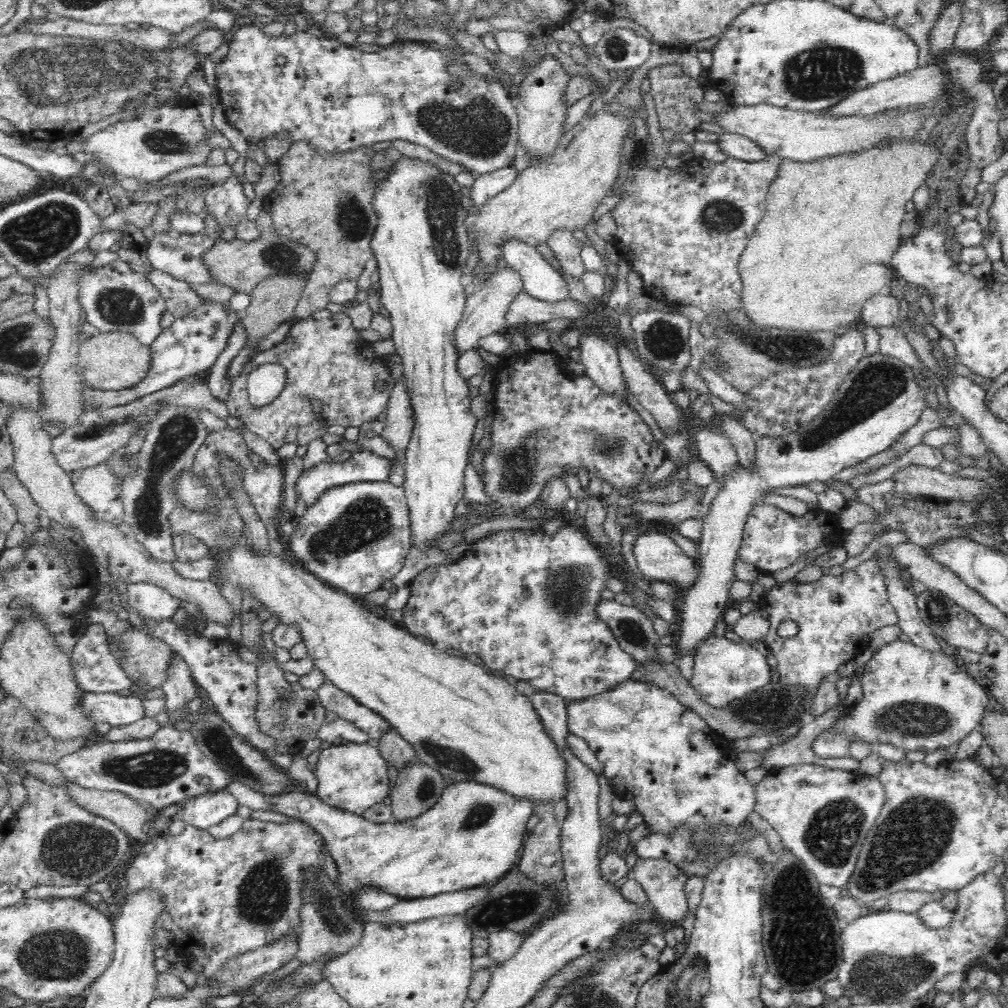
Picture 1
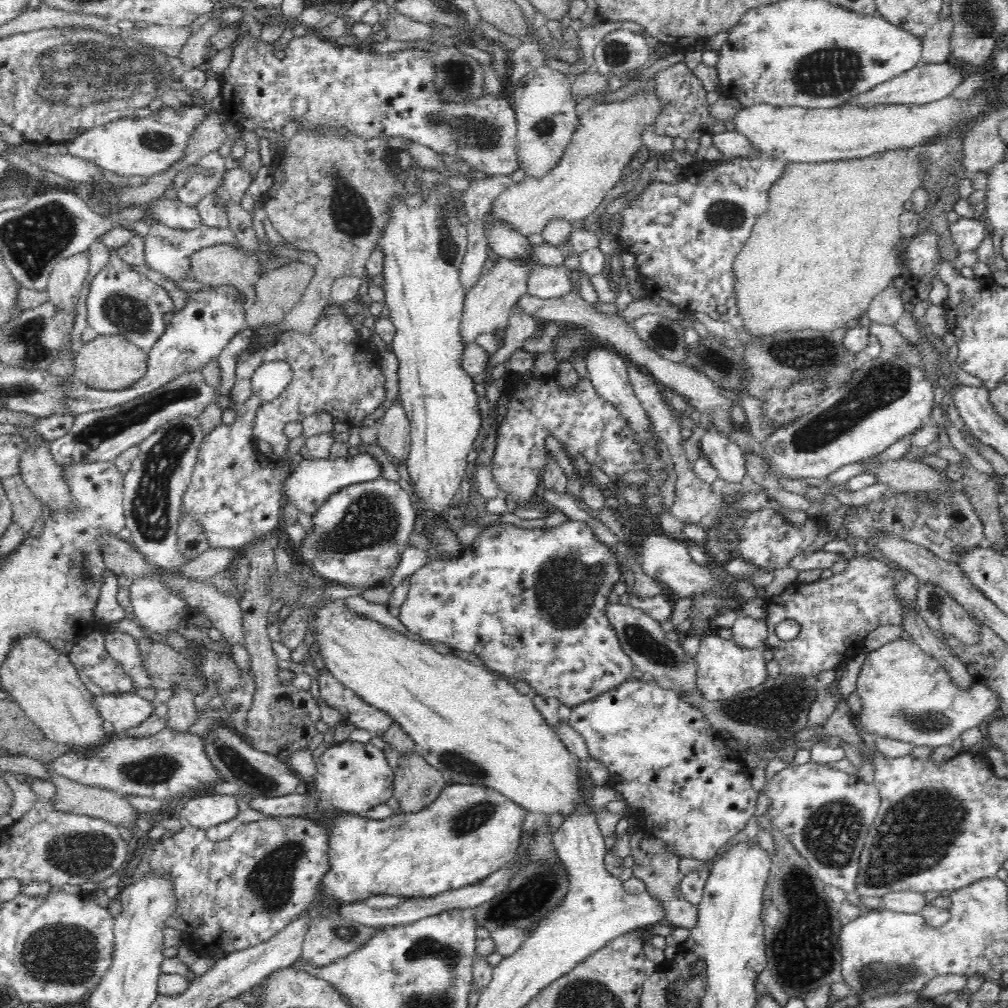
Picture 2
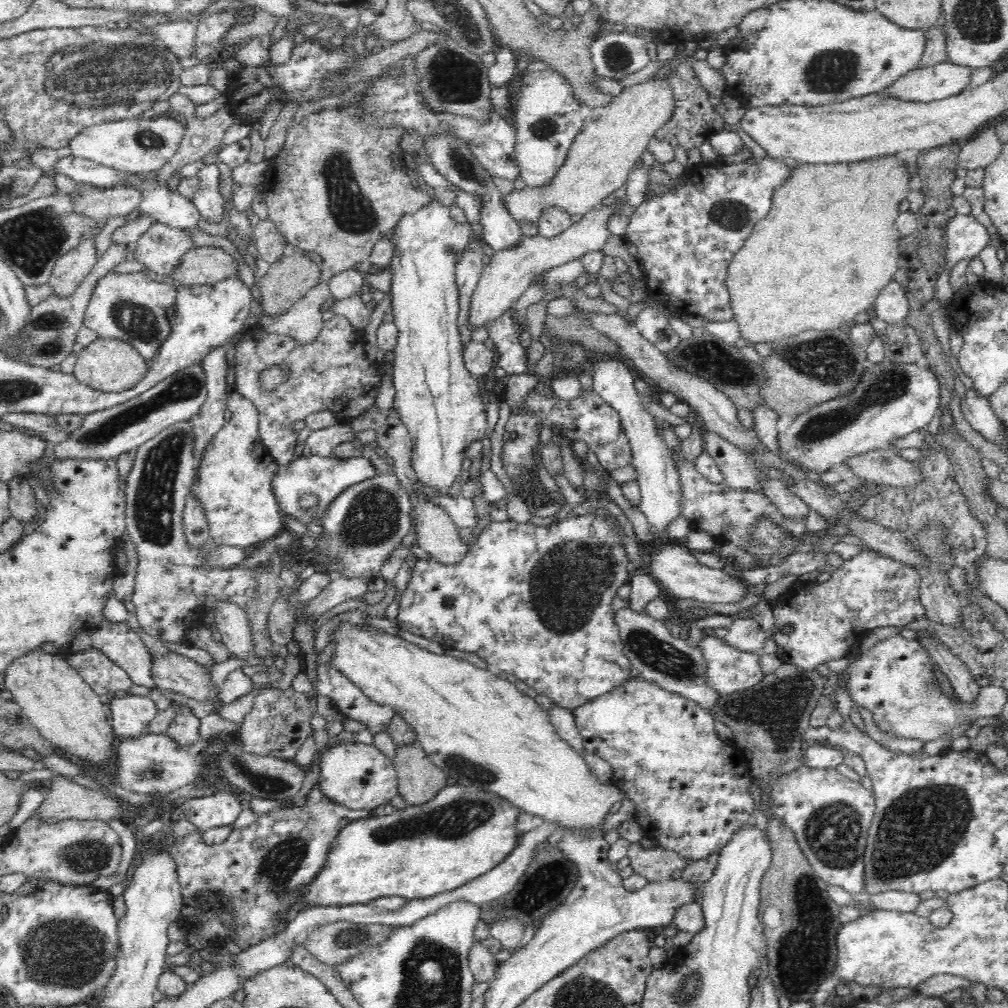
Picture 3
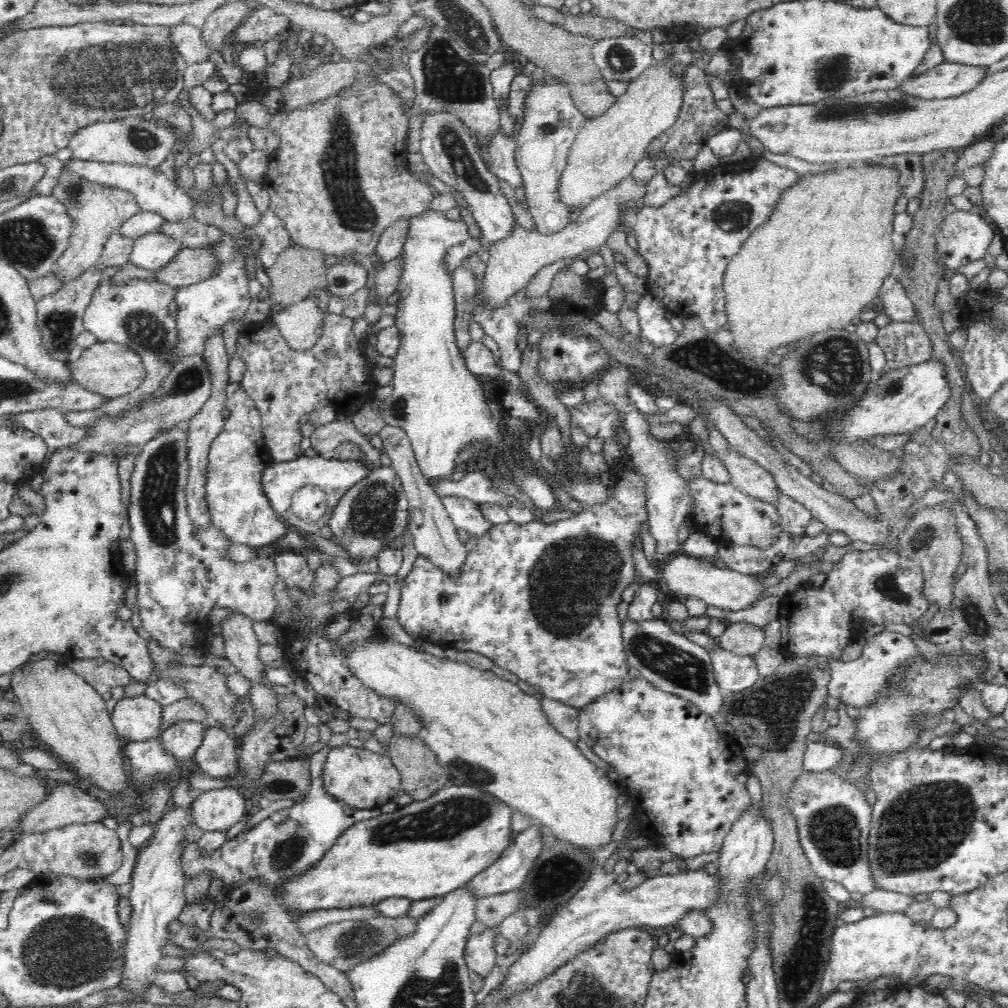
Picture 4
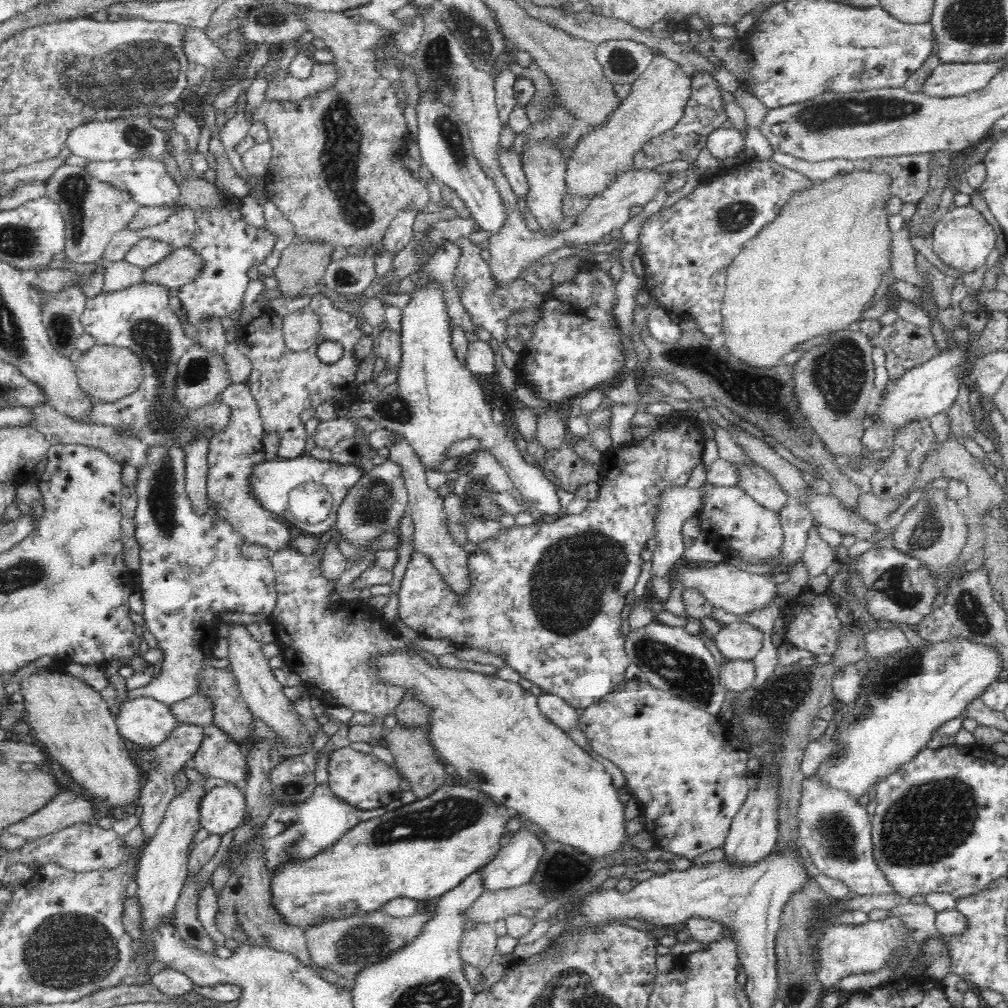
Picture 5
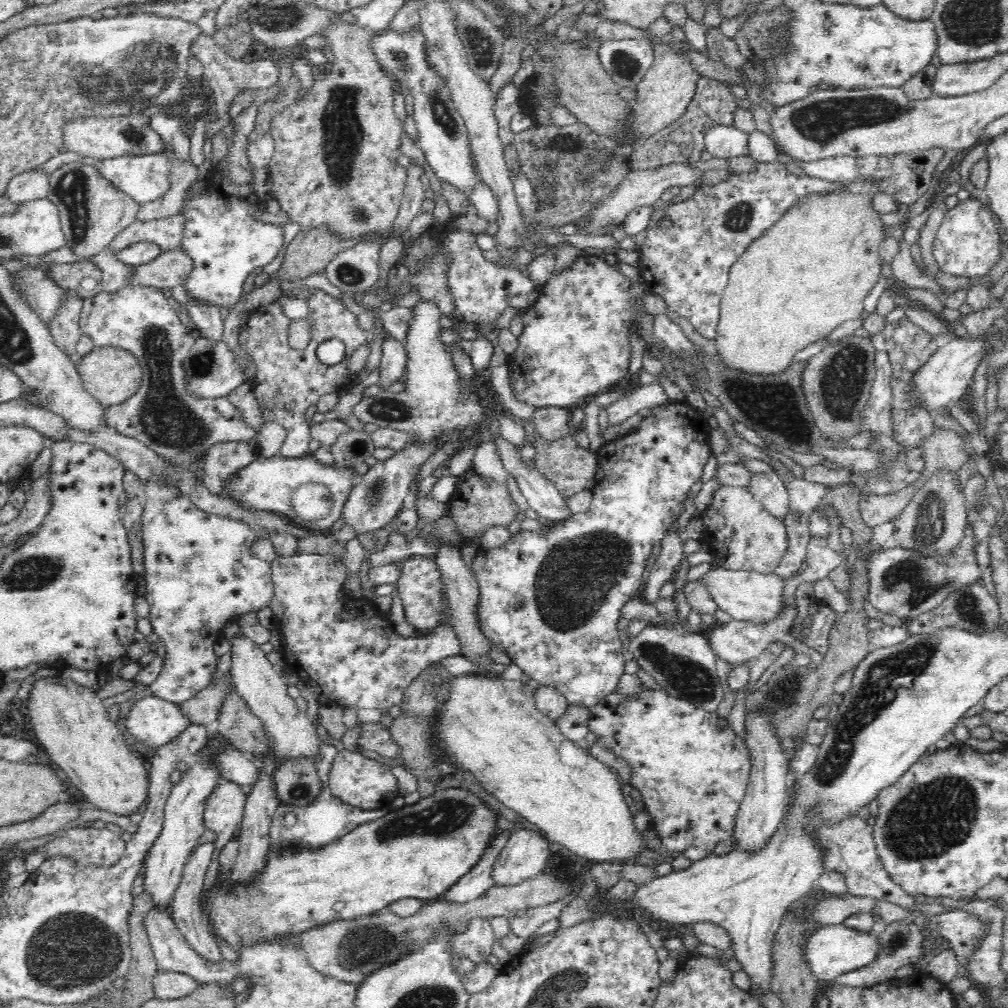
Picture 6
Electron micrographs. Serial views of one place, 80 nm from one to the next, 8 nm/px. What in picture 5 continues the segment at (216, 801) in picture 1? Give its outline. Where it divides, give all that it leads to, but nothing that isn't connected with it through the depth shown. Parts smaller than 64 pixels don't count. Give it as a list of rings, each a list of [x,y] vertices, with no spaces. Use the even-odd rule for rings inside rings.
[[[235,781],[232,783],[215,782],[207,795],[202,799],[200,806],[200,824],[206,828],[210,834],[224,836],[236,830],[245,822],[246,816],[245,794],[240,792]]]

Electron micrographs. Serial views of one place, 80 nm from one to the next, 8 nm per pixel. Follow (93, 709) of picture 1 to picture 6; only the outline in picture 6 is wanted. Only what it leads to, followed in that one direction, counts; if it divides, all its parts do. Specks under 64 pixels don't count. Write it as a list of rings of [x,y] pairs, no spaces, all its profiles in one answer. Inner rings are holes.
[[[153,695],[136,701],[124,720],[126,732],[153,749],[174,742],[192,723],[178,703]]]

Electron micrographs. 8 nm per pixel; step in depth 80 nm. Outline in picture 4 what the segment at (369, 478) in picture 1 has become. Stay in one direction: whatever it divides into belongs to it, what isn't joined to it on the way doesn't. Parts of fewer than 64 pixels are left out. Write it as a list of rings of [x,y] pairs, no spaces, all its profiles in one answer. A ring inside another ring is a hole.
[[[299,455],[294,460],[280,461],[279,463],[272,462],[266,465],[261,470],[261,477],[259,478],[259,484],[261,484],[261,492],[263,496],[267,498],[269,506],[273,508],[273,511],[280,517],[284,518],[286,522],[292,524],[300,531],[304,532],[316,532],[319,528],[324,528],[330,518],[332,518],[332,512],[336,508],[336,504],[340,502],[340,498],[352,488],[353,484],[362,480],[368,472],[370,472],[368,465],[363,460],[336,460],[331,456],[317,455],[314,457],[308,457],[306,455]],[[304,485],[316,485],[322,487],[326,493],[328,493],[328,512],[326,516],[318,522],[310,523],[296,518],[291,509],[291,498],[295,490],[298,490]]]

